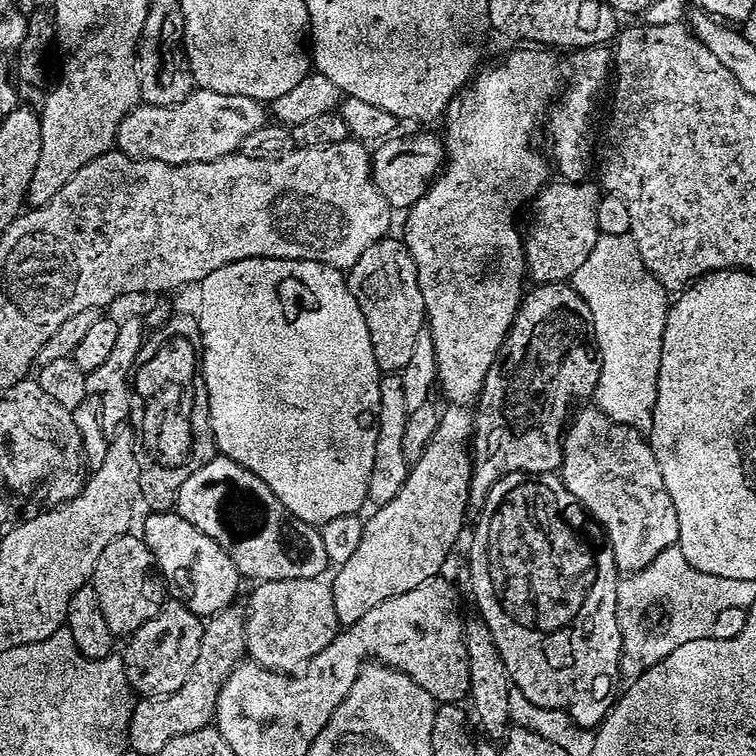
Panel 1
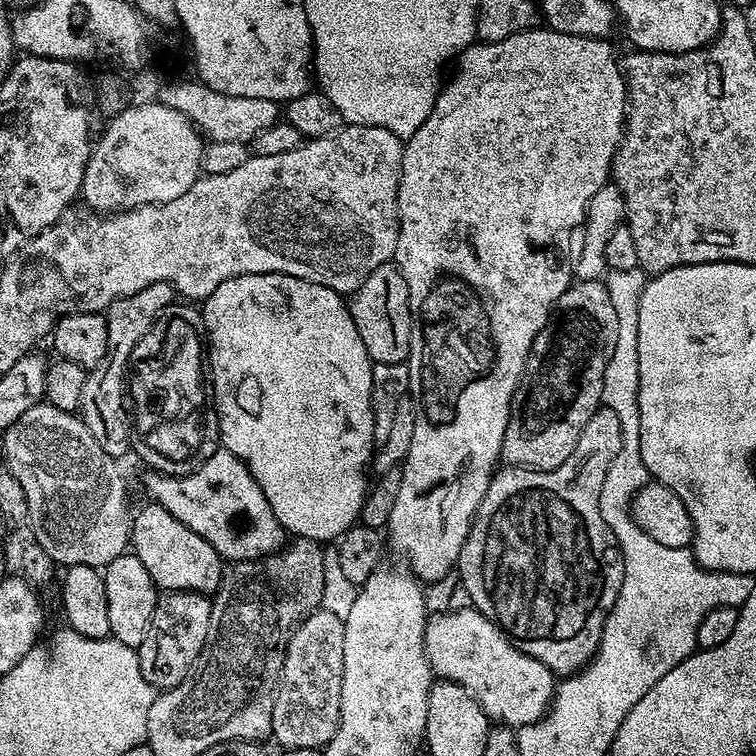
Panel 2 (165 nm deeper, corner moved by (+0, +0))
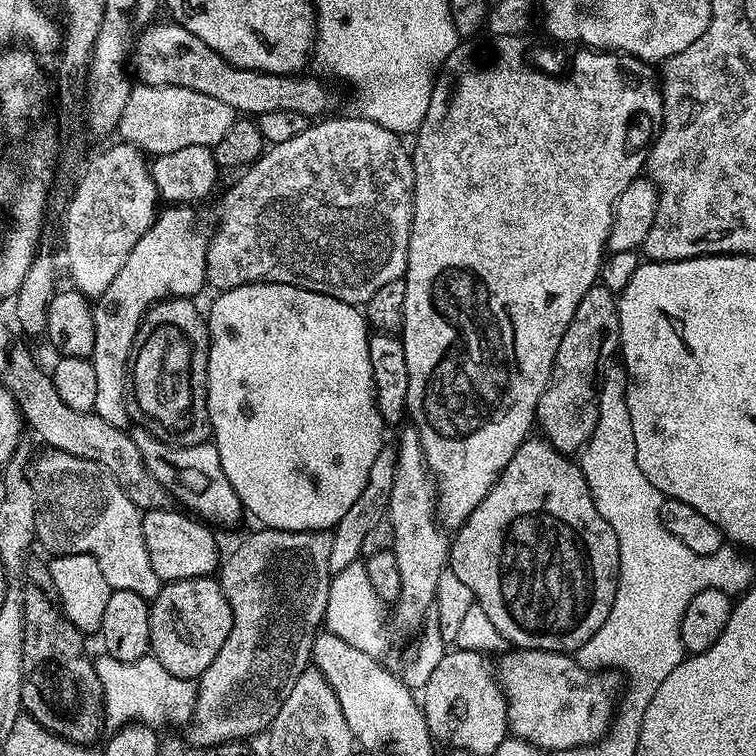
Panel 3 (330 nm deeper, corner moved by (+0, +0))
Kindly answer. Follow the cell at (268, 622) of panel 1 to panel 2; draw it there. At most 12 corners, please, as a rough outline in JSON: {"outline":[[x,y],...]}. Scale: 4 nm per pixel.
{"outline":[[309,612],[288,637],[272,736],[334,738],[344,621]]}

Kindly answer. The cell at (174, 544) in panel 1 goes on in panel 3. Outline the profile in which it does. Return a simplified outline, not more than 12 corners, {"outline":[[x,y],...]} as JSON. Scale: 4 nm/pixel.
{"outline":[[168,506],[142,516],[150,566],[164,582],[212,576],[207,523]]}

